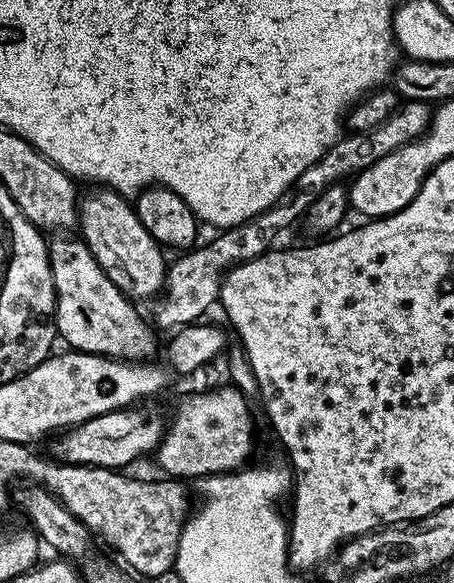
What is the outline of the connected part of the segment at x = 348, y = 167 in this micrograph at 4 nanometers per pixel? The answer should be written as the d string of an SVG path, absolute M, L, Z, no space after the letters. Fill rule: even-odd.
M404 101L380 126L362 132L344 133L323 153L321 160L309 164L309 168L305 168L305 172L297 176L294 186L286 190L265 212L253 216L248 222L216 233L216 238L204 246L199 244L180 253L180 258L167 267L165 285L158 299L160 302L155 306L154 325L160 331L174 331L176 328L198 323L202 319L199 317L211 305L214 307L218 303L219 286L223 283L223 275L231 267L253 260L272 249L276 245L275 238L281 237L283 230L289 229L299 217L300 221L307 209L315 203L317 196L321 196L321 192L344 183L350 176L369 168L369 164L377 164L381 156L389 156L389 152L393 152L398 146L422 138L430 127L432 113L432 107L426 102Z

